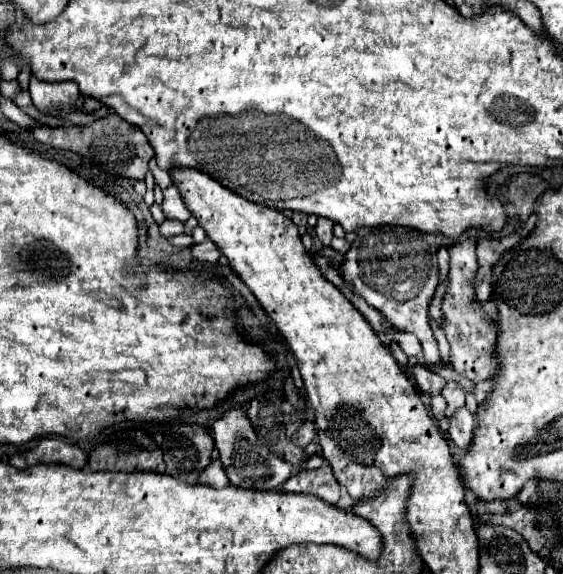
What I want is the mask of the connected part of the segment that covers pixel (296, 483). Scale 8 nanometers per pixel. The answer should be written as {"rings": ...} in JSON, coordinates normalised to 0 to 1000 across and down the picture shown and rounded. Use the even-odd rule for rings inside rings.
{"rings":[[[574,810],[567,817],[538,817],[528,828],[513,831],[499,845],[503,859],[549,859],[567,869],[577,869],[581,876],[599,876],[602,869],[602,841],[588,821],[584,810]]]}

